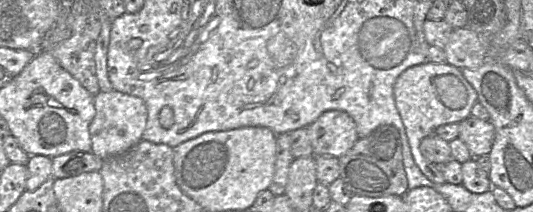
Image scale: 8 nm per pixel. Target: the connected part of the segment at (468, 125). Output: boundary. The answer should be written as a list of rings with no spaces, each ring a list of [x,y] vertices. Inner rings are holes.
[[[469,116],[459,123],[458,138],[467,146],[472,159],[490,154],[495,129],[489,120]]]

